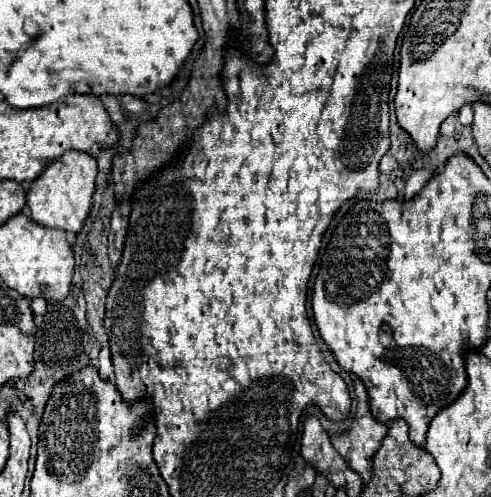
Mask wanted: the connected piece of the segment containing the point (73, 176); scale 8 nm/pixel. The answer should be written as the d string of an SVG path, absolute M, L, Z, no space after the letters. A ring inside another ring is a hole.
M67 150L59 162L51 162L29 186L27 192L27 208L31 218L47 228L61 228L69 232L79 232L83 220L91 208L91 196L95 190L95 176L97 176L97 162L87 152Z

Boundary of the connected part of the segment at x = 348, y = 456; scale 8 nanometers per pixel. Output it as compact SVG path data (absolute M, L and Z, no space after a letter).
M355 376L355 396L357 410L351 428L343 434L331 434L331 444L347 460L347 464L365 480L371 478L371 456L379 448L387 426L373 418L369 410L369 396L365 384Z

